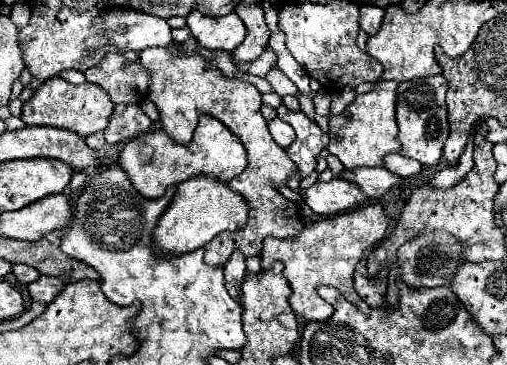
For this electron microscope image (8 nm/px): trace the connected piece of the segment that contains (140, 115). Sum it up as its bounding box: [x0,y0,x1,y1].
[104,104,150,144]

